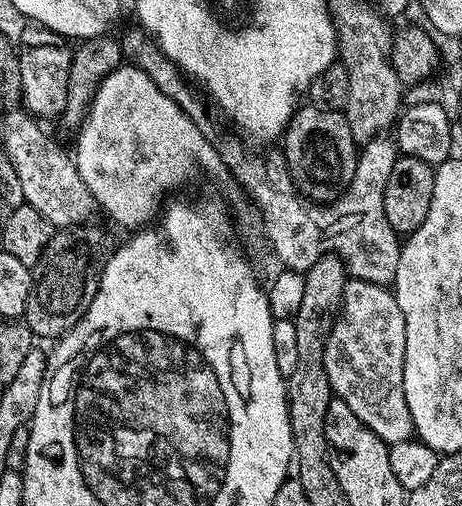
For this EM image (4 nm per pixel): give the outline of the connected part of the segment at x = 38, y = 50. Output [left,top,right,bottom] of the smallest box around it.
[19,24,73,119]

